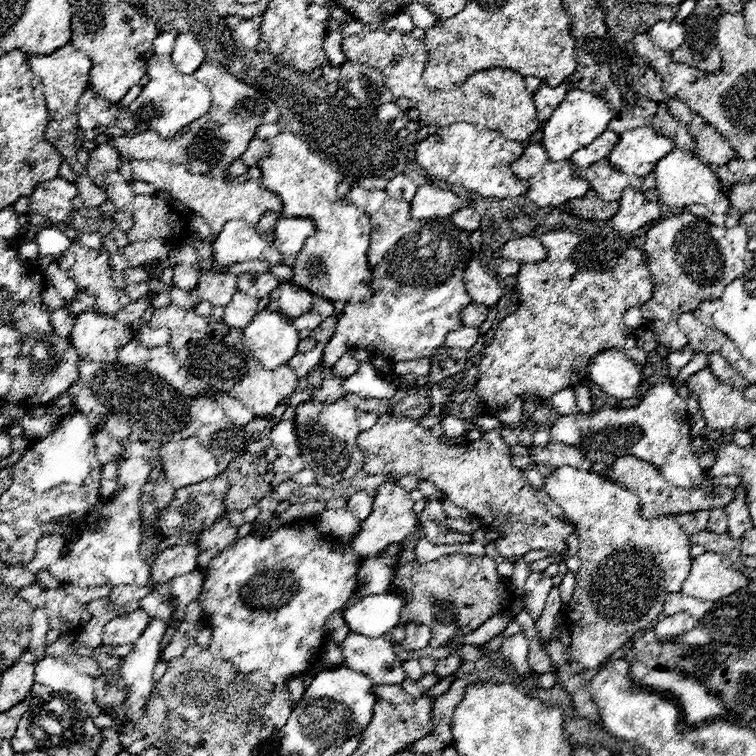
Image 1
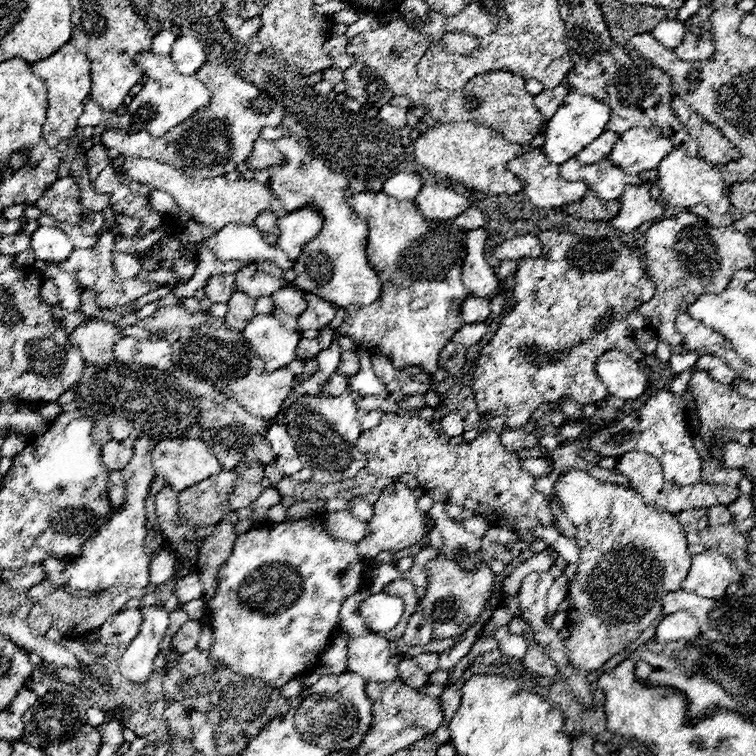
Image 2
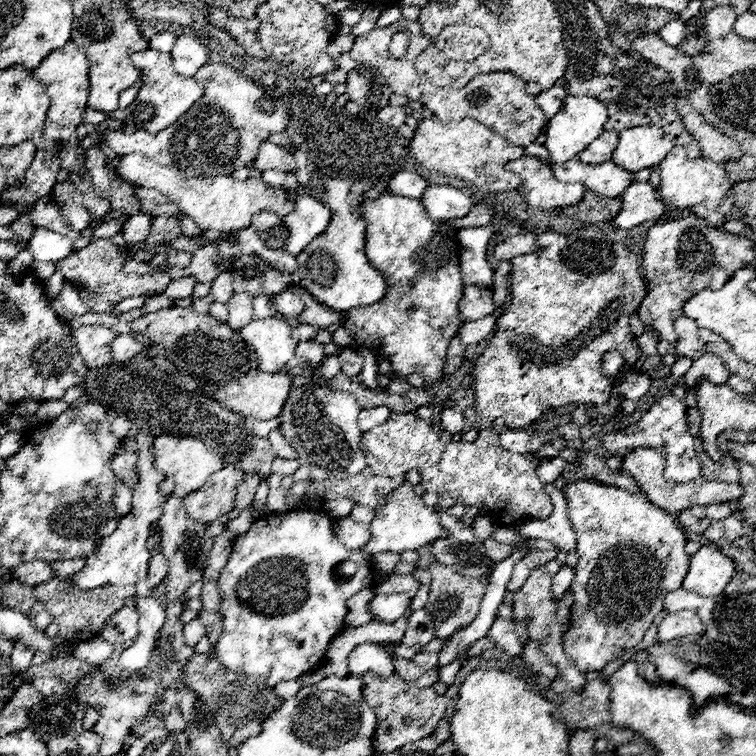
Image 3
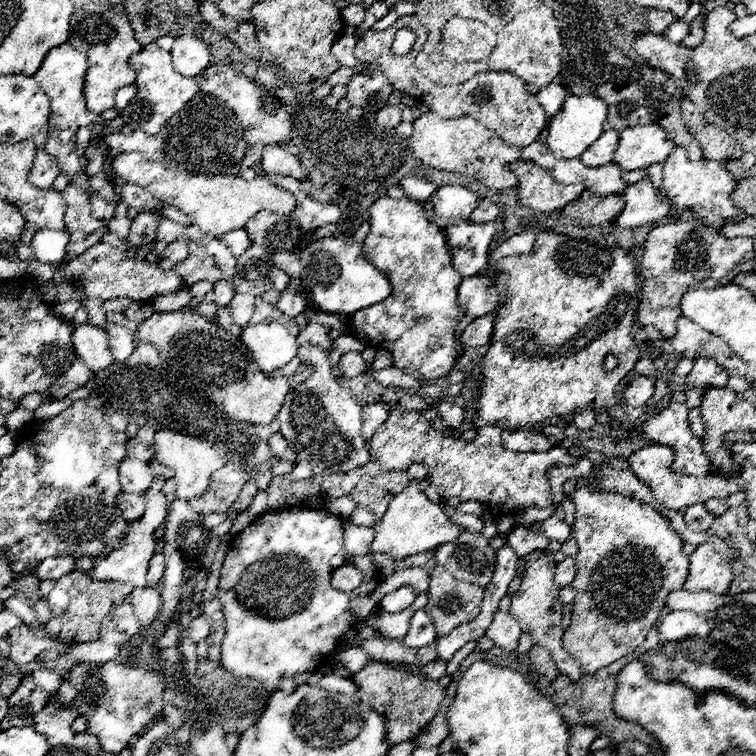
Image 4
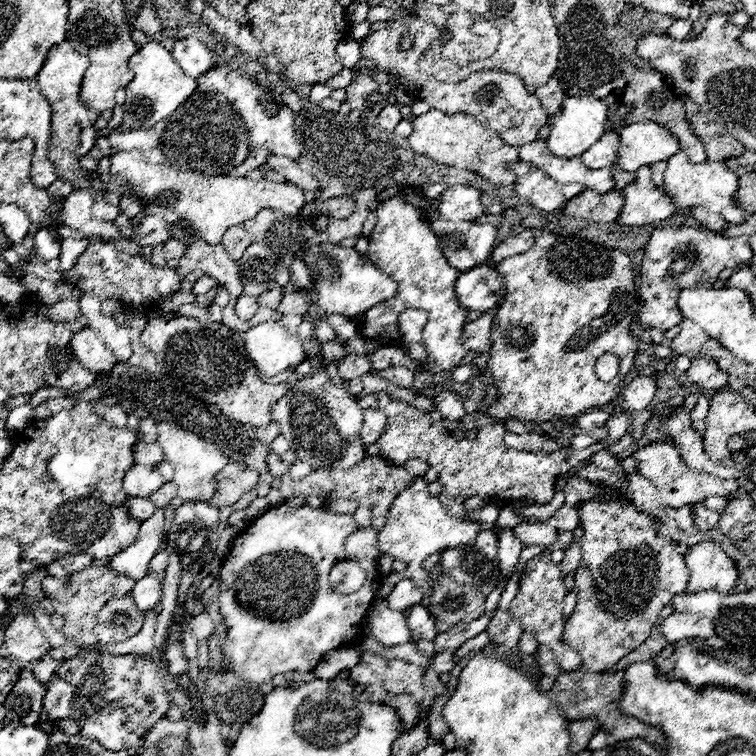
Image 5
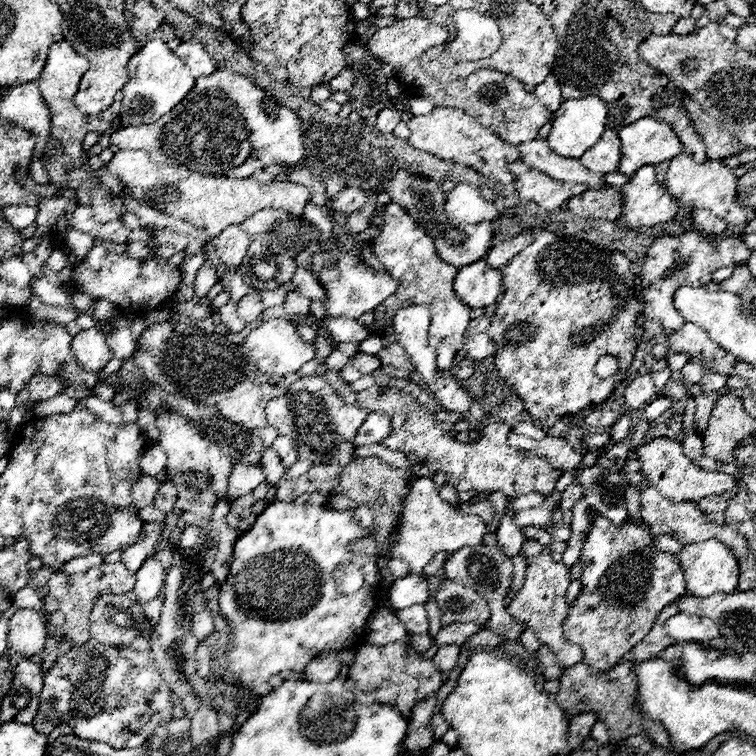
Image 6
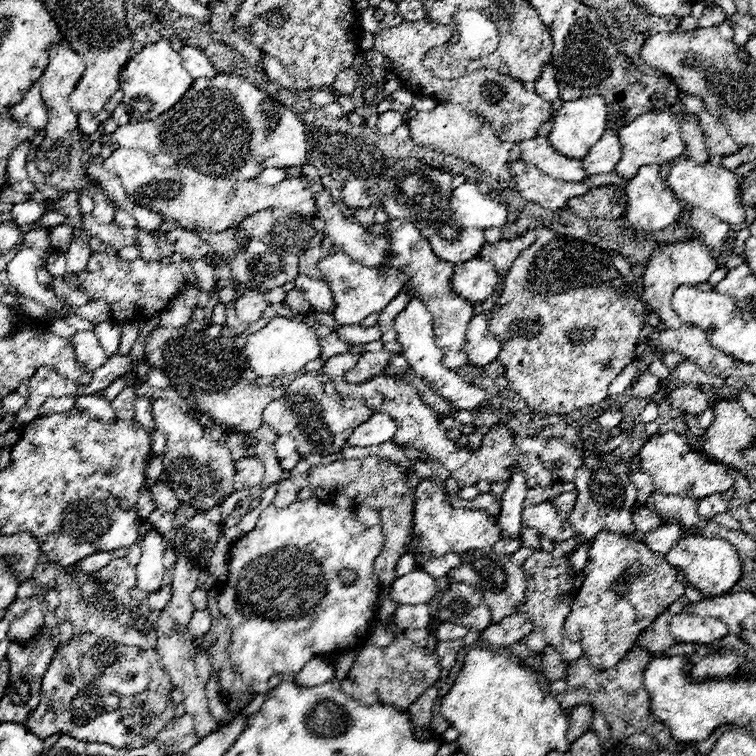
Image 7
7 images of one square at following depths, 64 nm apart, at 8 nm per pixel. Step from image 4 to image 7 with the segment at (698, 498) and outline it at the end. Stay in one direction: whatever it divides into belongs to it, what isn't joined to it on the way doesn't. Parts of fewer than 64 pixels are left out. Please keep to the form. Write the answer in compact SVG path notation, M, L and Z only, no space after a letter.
M676 432L656 434L652 436L638 452L642 472L650 474L654 488L664 496L680 496L680 498L704 498L710 494L722 494L734 486L728 470L718 462L704 462L692 450L692 440L688 436L680 436Z

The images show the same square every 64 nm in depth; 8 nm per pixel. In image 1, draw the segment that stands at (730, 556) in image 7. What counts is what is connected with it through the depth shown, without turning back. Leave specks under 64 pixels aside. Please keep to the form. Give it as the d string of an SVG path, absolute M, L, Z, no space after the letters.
M704 552L692 560L690 576L684 580L682 592L700 600L718 600L748 586L748 578L726 566L714 552Z

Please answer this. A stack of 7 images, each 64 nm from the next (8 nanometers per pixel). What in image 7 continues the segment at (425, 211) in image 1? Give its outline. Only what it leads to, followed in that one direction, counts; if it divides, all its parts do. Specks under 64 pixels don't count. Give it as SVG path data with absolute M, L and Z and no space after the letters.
M464 182L452 190L450 210L458 224L474 228L502 228L508 220L508 210L504 204L498 204L482 196L472 182Z

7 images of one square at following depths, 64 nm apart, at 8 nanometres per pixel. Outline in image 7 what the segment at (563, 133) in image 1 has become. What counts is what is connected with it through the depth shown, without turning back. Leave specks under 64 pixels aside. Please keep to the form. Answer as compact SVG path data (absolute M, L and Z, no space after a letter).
M588 96L588 98L564 102L560 106L560 110L556 110L556 114L552 118L552 132L548 134L548 142L562 156L582 160L584 154L606 132L606 116L608 116L608 108L606 108L606 102L604 102L602 96Z

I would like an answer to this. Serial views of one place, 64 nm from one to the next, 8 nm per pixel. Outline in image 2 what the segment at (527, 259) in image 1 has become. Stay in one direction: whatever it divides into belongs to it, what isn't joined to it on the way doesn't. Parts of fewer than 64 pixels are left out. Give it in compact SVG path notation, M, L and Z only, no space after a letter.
M514 236L506 242L502 242L496 252L496 258L512 258L512 260L520 260L520 258L538 258L542 256L542 246L538 242L536 236Z

